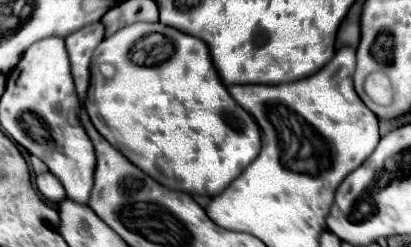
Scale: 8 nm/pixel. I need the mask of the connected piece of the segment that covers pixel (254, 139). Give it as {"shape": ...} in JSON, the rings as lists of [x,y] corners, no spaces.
{"shape":[[[139,22],[105,38],[93,54],[85,108],[97,132],[145,174],[171,190],[215,196],[223,192],[259,154],[261,132],[221,82],[207,46],[161,22]]]}

